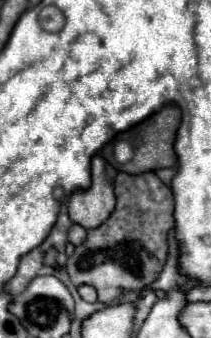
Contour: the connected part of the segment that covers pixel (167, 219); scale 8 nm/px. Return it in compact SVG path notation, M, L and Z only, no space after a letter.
M153 171L141 173L141 175L117 173L115 195L117 195L117 207L115 207L113 215L109 215L109 219L101 227L91 229L87 233L87 239L79 247L75 247L75 253L67 259L67 265L65 265L73 285L75 287L79 287L79 285L95 287L101 303L113 303L127 291L141 291L143 287L147 287L161 275L163 265L167 261L167 251L169 251L167 233L175 225L173 193Z

